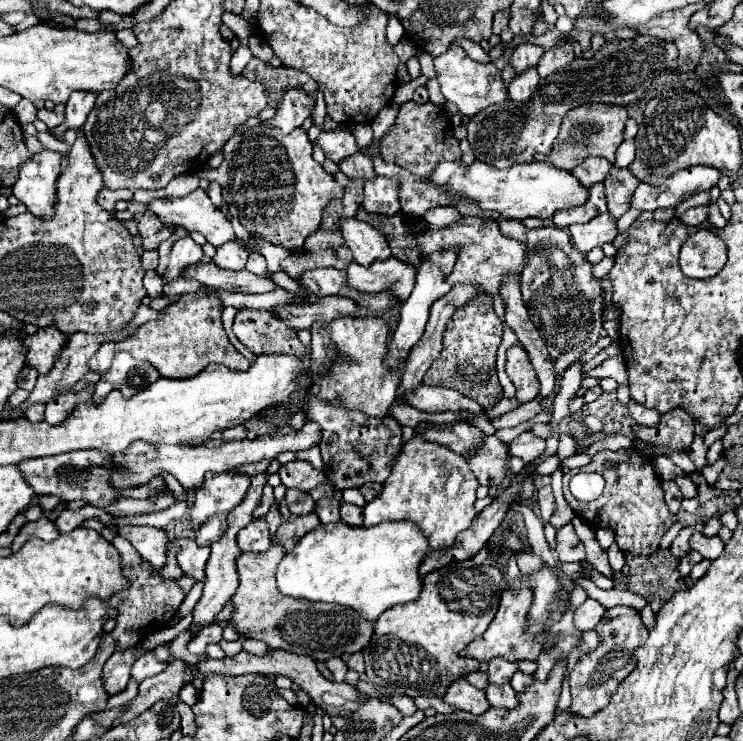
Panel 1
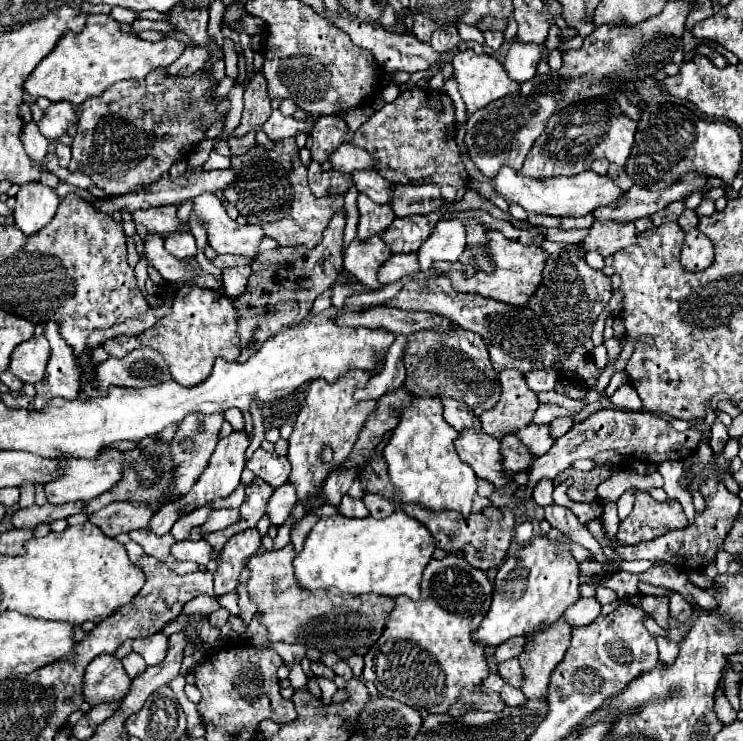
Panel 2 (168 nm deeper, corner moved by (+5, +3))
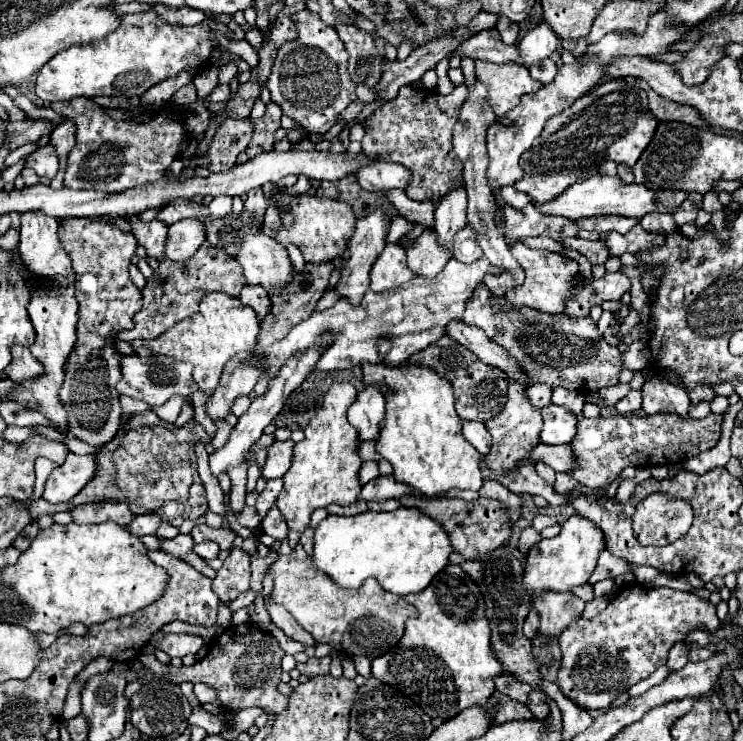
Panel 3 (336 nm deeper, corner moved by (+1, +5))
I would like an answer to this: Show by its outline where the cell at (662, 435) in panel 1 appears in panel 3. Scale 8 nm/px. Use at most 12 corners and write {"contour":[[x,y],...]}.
{"contour":[[725,415],[581,419],[573,477],[607,489],[629,467],[713,449]]}

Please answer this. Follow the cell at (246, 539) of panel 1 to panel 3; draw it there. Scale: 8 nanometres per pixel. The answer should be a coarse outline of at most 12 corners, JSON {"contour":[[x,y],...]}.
{"contour":[[231,549],[213,581],[221,603],[229,605],[249,589],[249,559]]}

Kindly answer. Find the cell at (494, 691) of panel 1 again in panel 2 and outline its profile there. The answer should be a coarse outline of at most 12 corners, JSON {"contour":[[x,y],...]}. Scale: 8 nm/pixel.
{"contour":[[503,685],[501,699],[507,705],[523,705],[521,689]]}

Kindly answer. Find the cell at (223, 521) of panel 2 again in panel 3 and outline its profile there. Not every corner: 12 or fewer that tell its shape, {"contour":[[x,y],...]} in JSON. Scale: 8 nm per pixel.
{"contour":[[245,507],[237,515],[239,523],[251,531],[259,529],[261,517],[255,507]]}

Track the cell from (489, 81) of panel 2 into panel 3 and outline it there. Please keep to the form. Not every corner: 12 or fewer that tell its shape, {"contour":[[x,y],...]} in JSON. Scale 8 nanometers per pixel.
{"contour":[[475,59],[499,119],[543,83],[523,65]]}

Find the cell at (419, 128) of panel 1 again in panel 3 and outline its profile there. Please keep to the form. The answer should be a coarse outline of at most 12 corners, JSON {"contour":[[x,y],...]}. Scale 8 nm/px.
{"contour":[[405,85],[365,121],[363,151],[439,201],[461,177],[451,139],[467,97]]}

